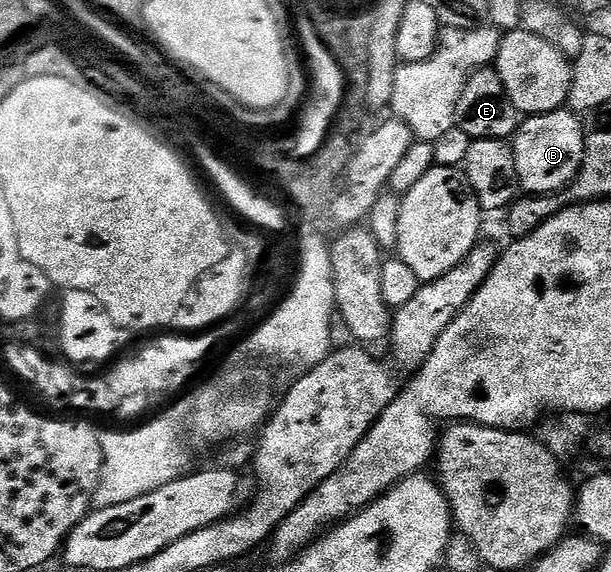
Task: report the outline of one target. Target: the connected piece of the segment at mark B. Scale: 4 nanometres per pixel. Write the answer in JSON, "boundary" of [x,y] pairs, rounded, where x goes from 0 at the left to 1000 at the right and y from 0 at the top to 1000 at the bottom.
{"boundary":[[[933,189],[864,203],[840,241],[849,329],[863,341],[918,337],[948,304],[957,271],[957,219]]]}

